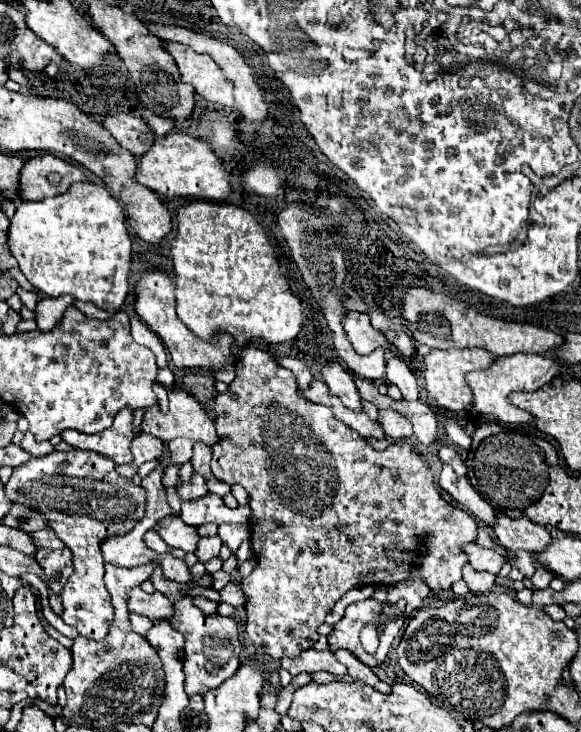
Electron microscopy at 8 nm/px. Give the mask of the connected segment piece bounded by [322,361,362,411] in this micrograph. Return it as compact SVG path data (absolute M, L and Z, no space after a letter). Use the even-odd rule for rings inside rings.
M330 361L322 367L322 381L330 387L330 391L350 409L362 411L360 405L360 395L358 389L352 381L352 375L338 363L338 361Z

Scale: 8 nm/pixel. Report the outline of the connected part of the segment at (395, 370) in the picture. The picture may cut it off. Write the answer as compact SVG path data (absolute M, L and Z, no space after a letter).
M390 355L388 363L386 363L386 379L402 391L402 397L406 401L418 399L416 377L414 377L412 369L408 367L408 363L400 355Z

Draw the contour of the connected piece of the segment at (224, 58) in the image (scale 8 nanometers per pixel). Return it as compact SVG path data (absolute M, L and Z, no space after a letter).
M148 23L150 31L154 35L158 35L160 39L166 39L166 41L176 41L176 43L182 43L182 45L188 45L192 47L194 51L198 53L208 53L212 55L212 59L222 67L224 75L234 83L234 99L236 99L236 105L240 109L240 113L250 119L250 121L264 121L268 117L268 103L264 101L262 97L262 89L260 85L256 83L256 77L254 77L254 71L250 69L250 65L244 61L244 57L240 55L238 49L234 49L232 45L226 45L226 43L220 43L218 39L214 37L208 37L208 35L202 35L202 33L196 33L196 31L190 31L190 29L184 29L184 27L176 27L176 25L158 25L158 23Z

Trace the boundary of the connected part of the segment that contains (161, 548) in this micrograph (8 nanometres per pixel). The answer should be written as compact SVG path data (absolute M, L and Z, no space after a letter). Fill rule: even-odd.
M154 529L148 530L144 537L144 543L146 546L154 550L158 554L168 553L169 547L164 543L160 536L154 531Z

